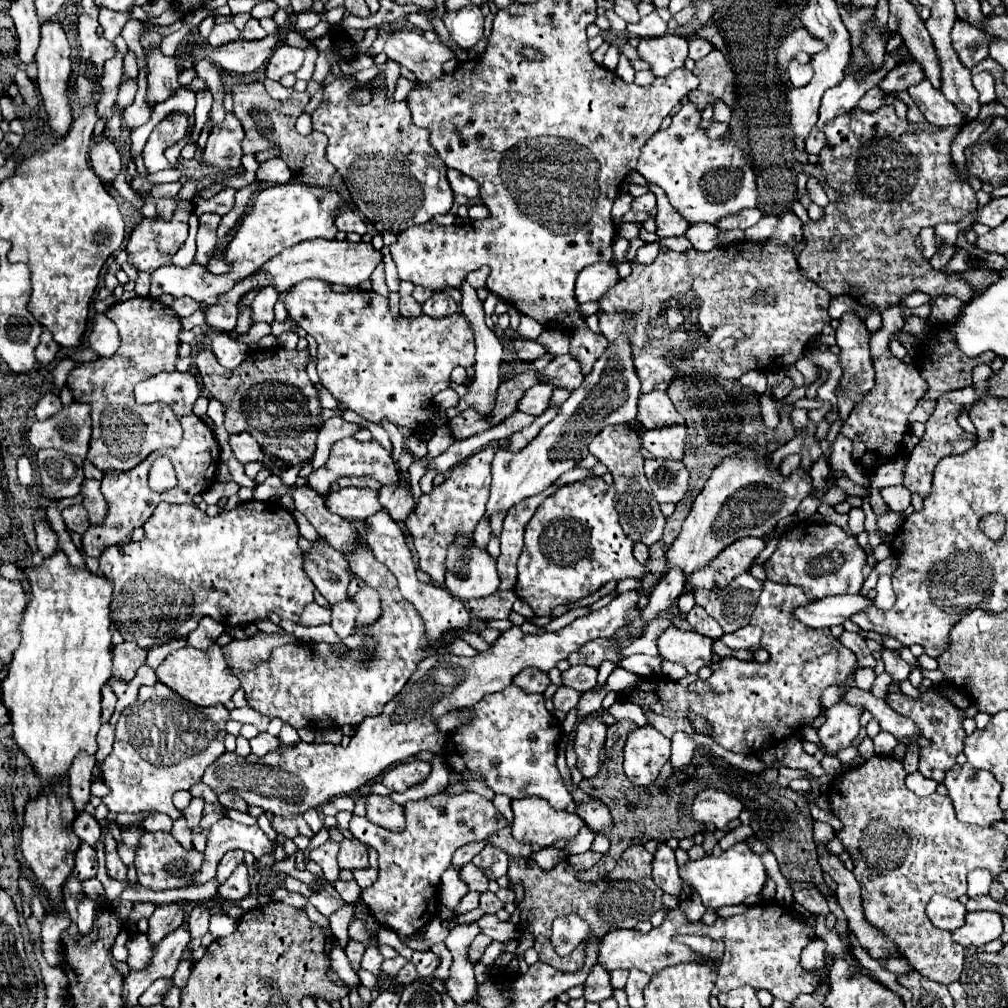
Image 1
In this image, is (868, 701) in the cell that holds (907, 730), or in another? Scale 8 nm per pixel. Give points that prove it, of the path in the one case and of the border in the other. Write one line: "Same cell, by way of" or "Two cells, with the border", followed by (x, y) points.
Same cell, by way of (887, 719)

